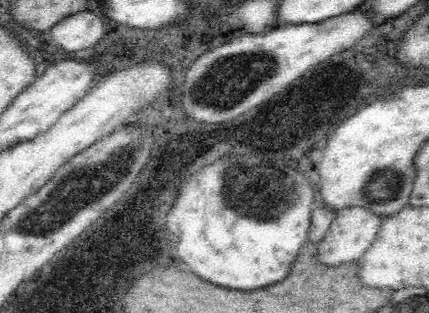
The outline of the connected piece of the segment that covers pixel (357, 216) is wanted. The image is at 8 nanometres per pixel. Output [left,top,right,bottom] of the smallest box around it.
[316,206,382,266]

